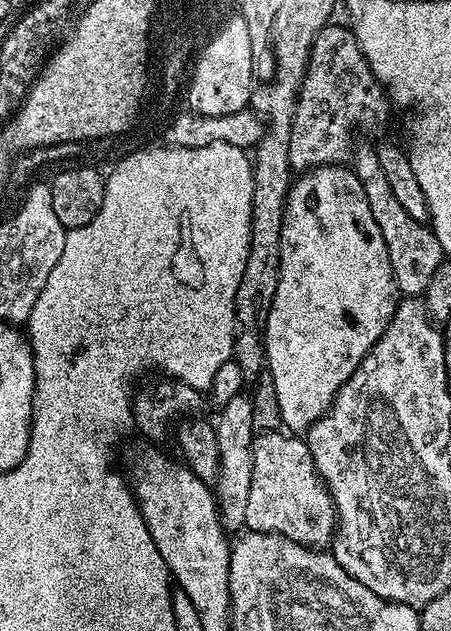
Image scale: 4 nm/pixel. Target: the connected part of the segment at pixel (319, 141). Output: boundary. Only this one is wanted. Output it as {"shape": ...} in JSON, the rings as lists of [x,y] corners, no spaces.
{"shape":[[[330,22],[316,35],[308,58],[308,72],[300,83],[290,134],[290,162],[297,173],[323,164],[344,164],[353,155],[352,131],[390,108],[384,85],[370,70],[351,27]]]}

